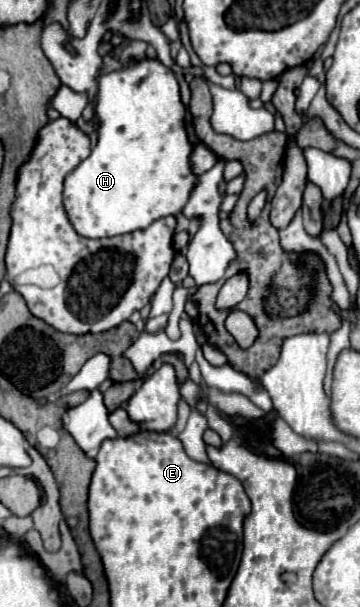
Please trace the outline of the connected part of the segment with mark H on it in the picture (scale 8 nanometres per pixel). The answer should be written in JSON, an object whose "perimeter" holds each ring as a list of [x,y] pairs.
{"perimeter":[[[145,57],[141,61],[129,61],[131,63],[127,63],[123,69],[99,77],[99,93],[95,105],[99,125],[97,145],[93,147],[91,155],[65,179],[65,211],[75,231],[89,239],[125,235],[137,229],[145,229],[165,215],[177,215],[183,211],[189,193],[197,185],[197,177],[191,173],[189,167],[191,145],[183,125],[185,105],[181,103],[179,83],[173,71],[159,59]]]}

